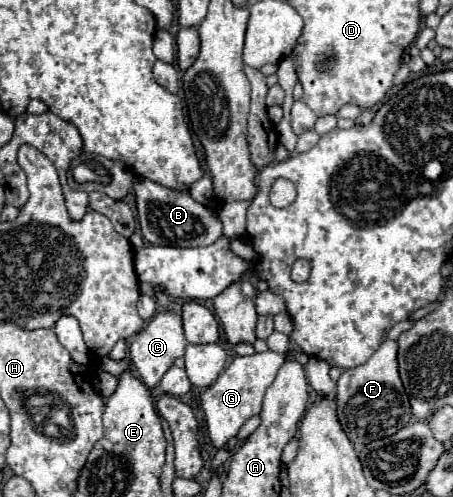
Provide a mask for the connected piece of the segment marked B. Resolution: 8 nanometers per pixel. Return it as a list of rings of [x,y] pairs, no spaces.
[[[136,179],[134,195],[138,203],[138,221],[142,235],[152,245],[172,245],[172,247],[200,247],[212,245],[222,237],[222,225],[218,217],[210,213],[208,207],[196,203],[188,191],[166,189],[150,179]]]

